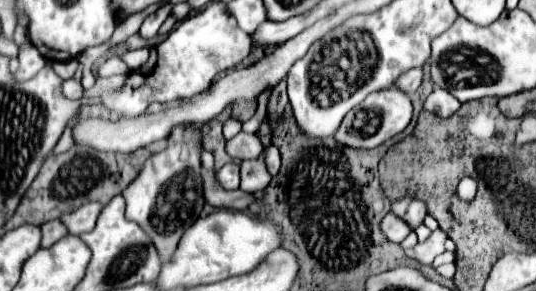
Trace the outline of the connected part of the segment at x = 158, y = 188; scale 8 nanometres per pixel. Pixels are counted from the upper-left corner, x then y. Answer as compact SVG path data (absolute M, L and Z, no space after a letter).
M181 127L169 137L167 149L151 155L141 175L123 191L127 201L127 219L135 221L151 239L161 263L169 261L177 249L181 235L197 221L205 199L201 187L201 131L197 127Z

